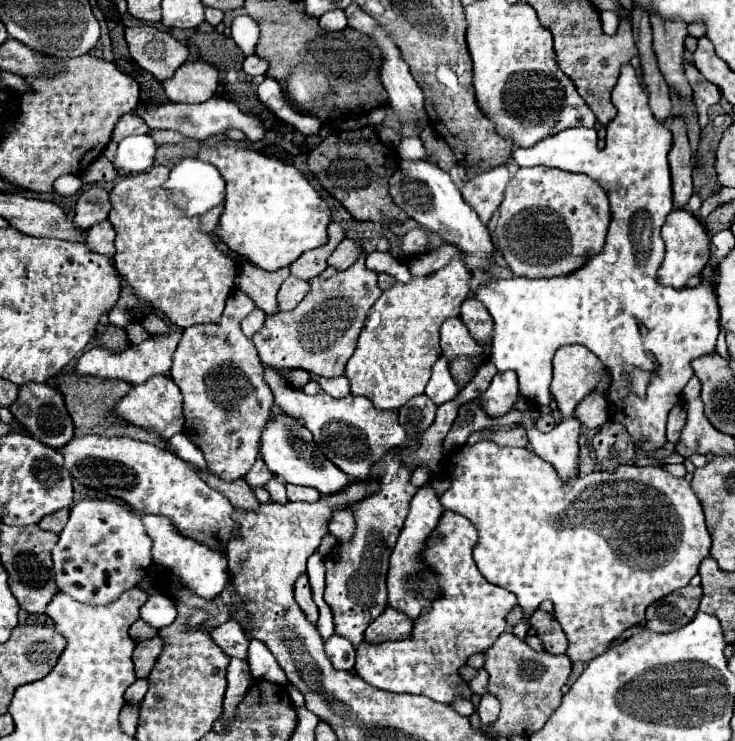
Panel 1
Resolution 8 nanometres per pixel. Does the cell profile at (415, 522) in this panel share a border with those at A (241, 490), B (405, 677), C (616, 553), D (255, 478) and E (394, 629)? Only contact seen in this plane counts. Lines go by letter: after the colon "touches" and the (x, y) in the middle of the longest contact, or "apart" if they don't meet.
A: apart
B: touches (429, 567)
C: touches (441, 502)
D: apart
E: touches (401, 612)

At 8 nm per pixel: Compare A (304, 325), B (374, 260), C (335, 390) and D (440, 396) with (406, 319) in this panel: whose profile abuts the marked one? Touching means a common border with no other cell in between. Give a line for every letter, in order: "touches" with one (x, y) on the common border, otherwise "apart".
A: touches (361, 332)
B: touches (404, 282)
C: touches (349, 382)
D: touches (430, 374)

